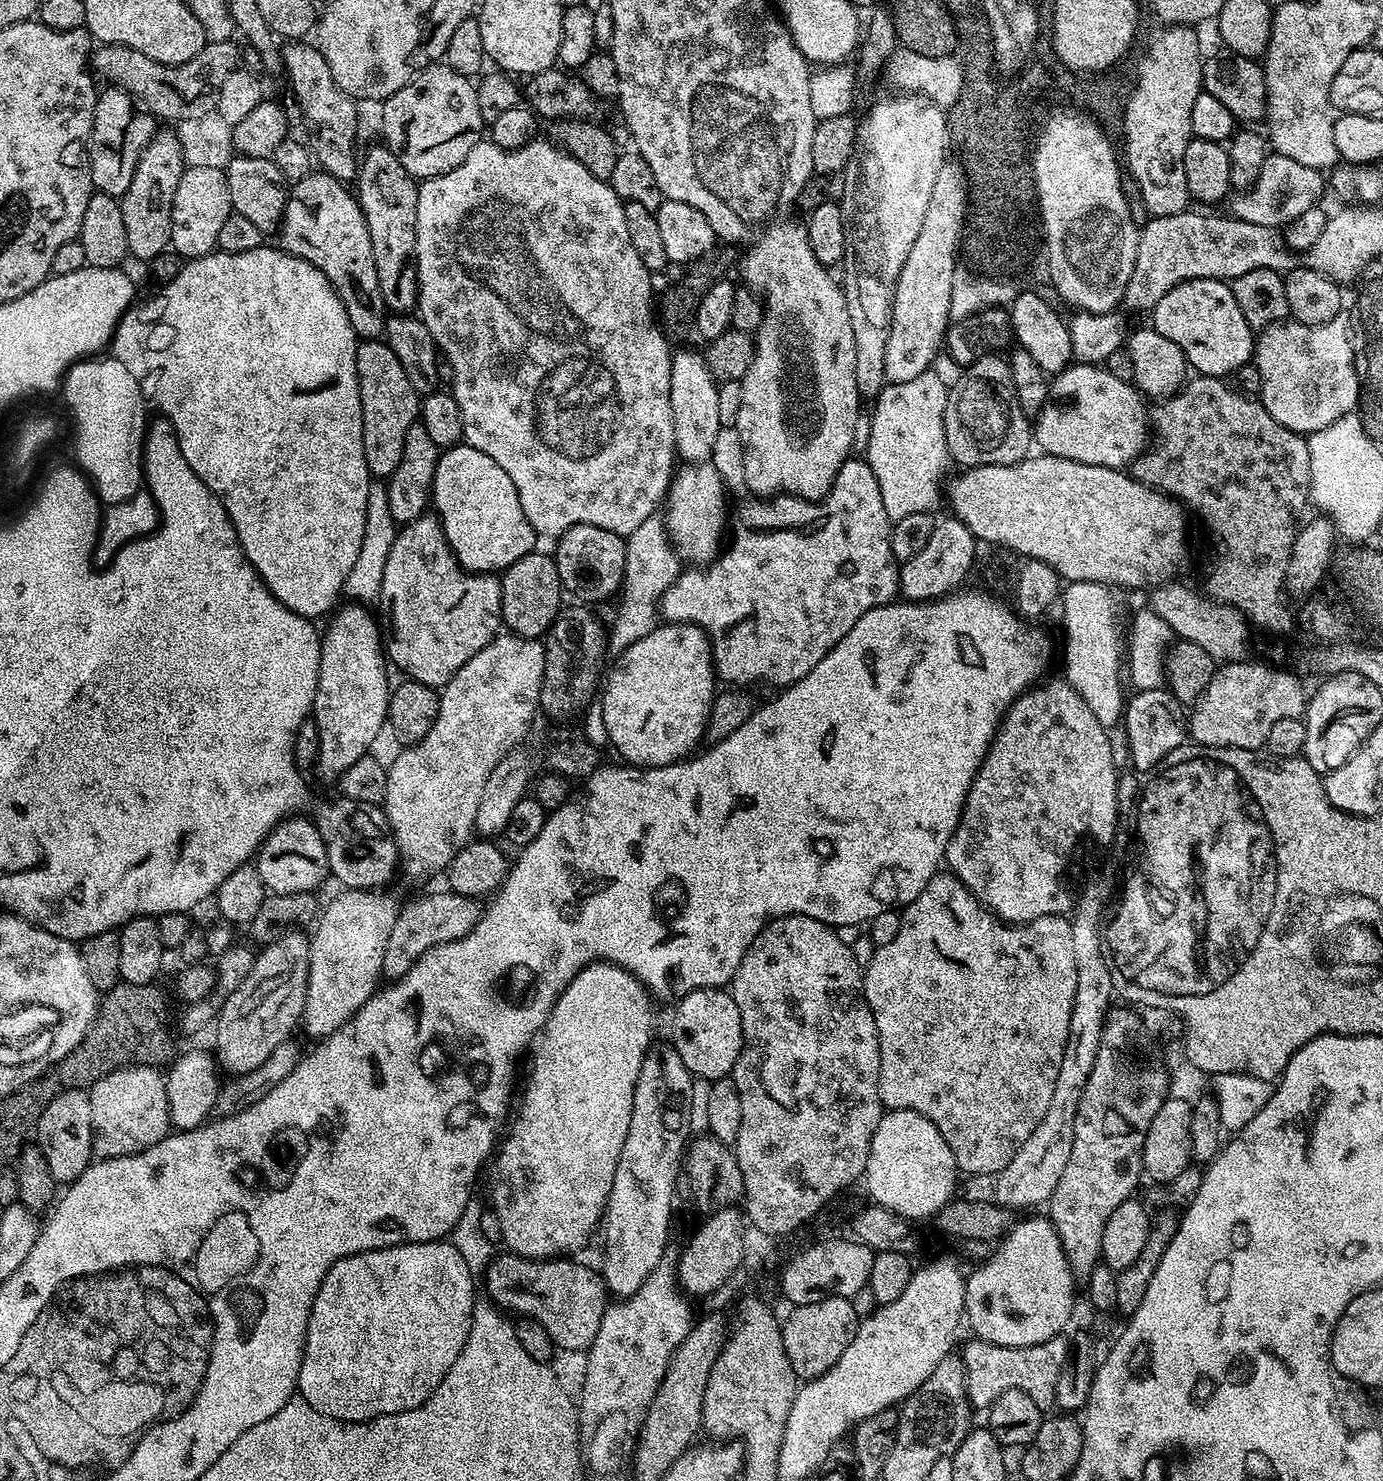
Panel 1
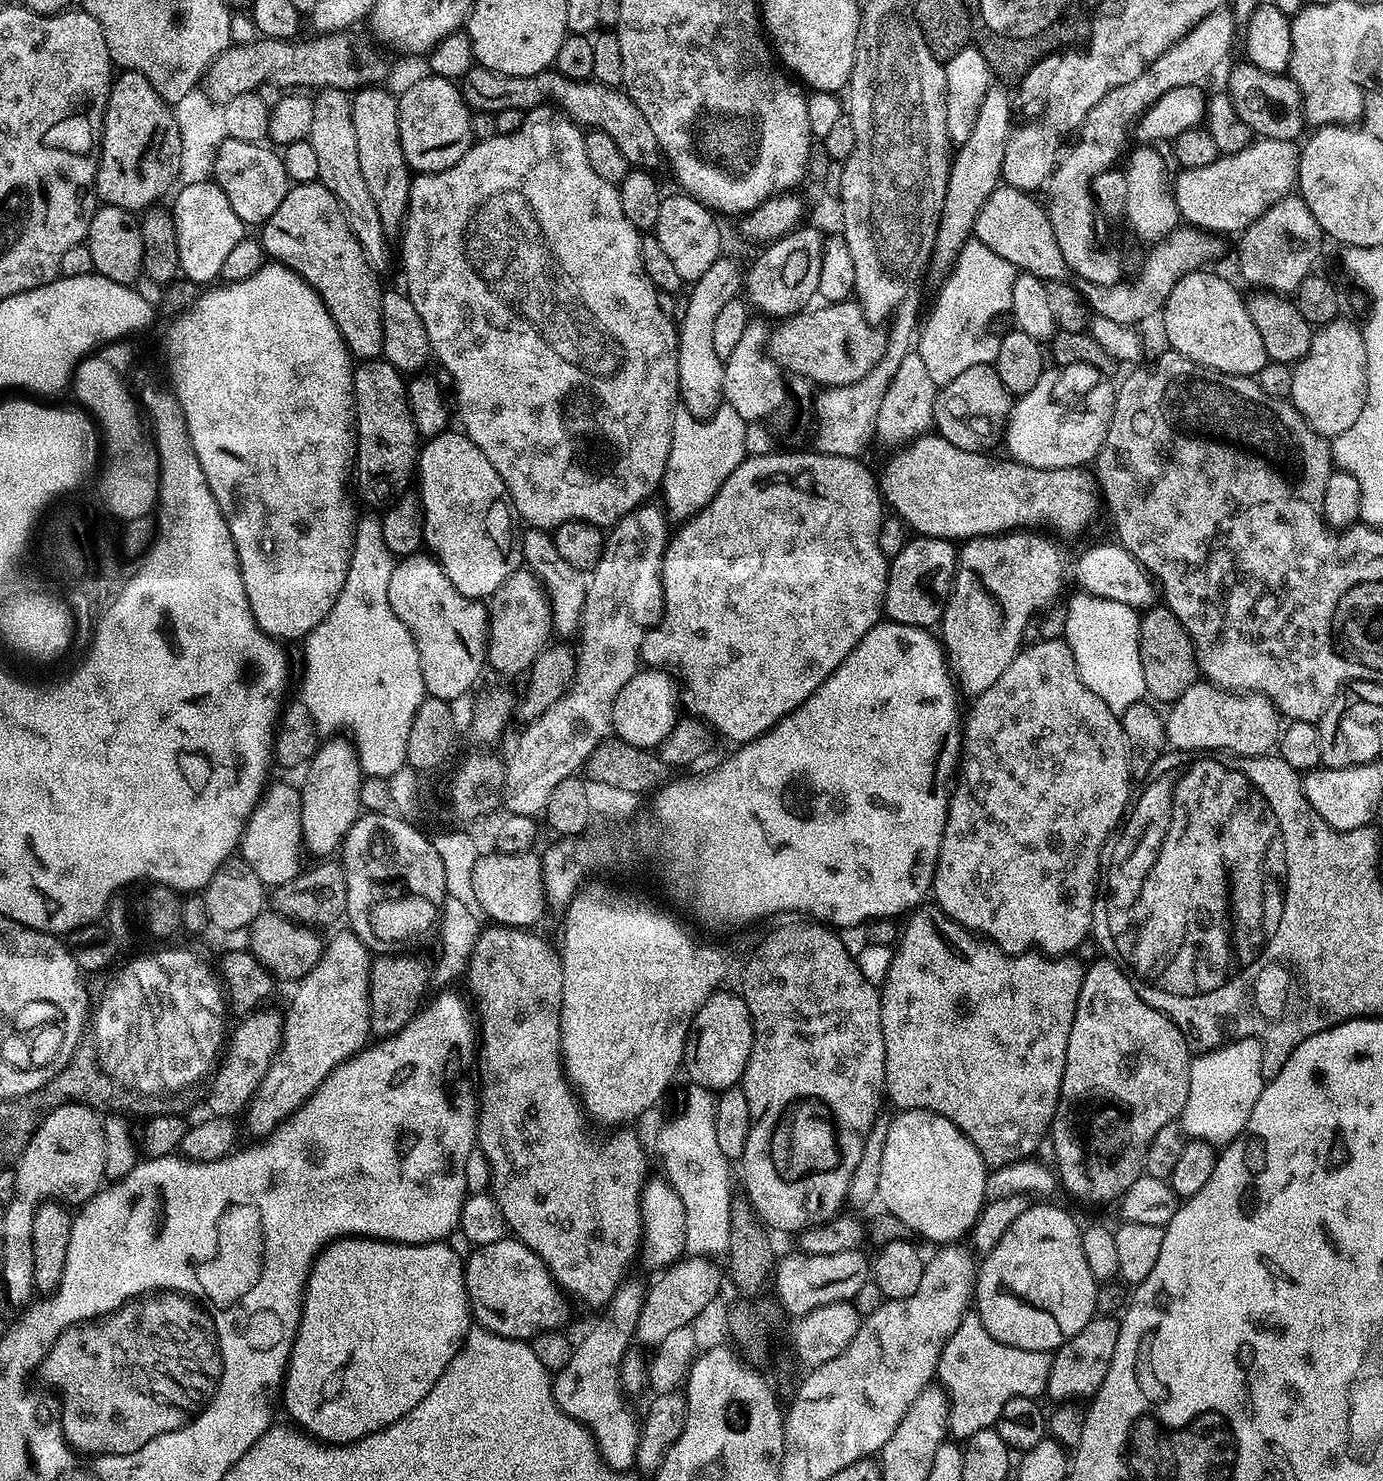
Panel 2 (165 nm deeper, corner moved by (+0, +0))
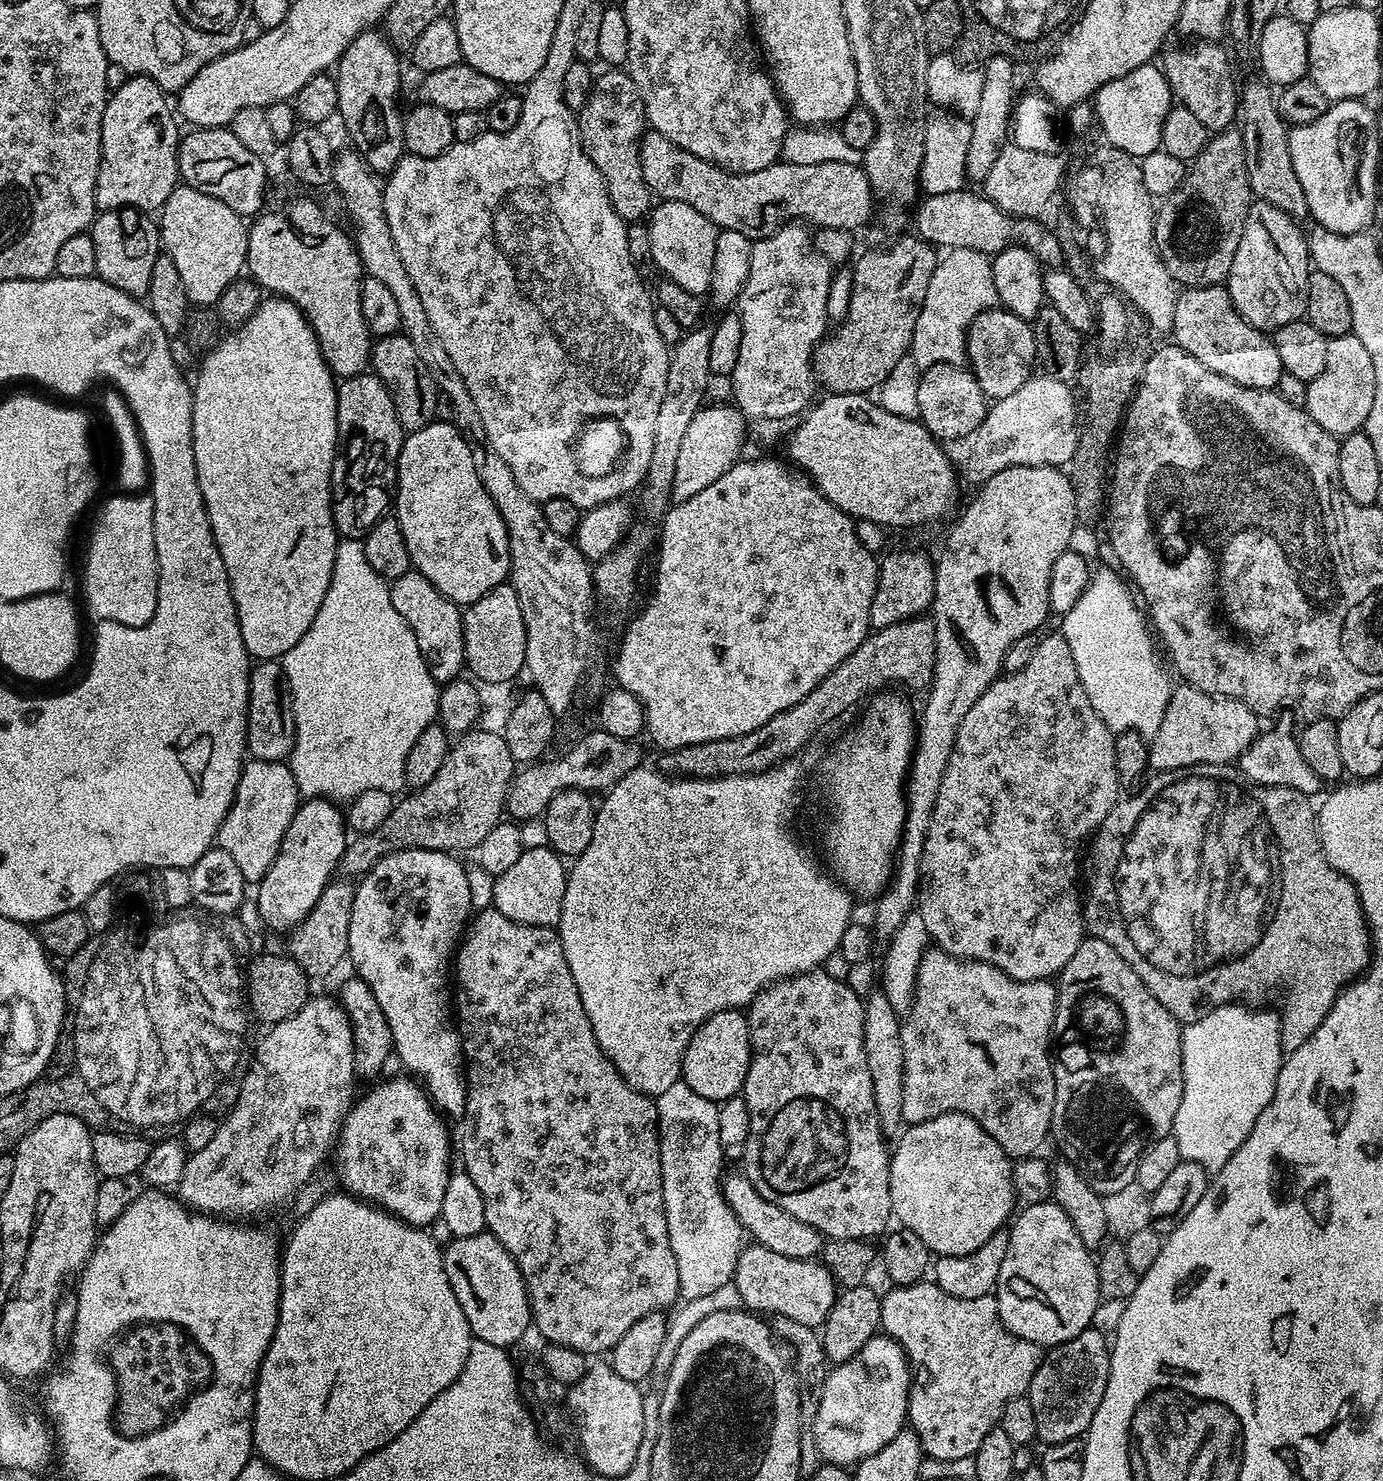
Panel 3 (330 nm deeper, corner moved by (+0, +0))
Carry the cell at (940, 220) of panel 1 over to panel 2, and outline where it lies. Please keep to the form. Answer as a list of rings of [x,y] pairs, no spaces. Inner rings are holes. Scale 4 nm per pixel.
[[[1003,87],[986,94],[982,106],[967,129],[968,137],[960,149],[955,149],[950,160],[948,181],[946,182],[946,202],[942,206],[942,218],[936,231],[936,245],[930,261],[931,271],[948,274],[962,250],[963,244],[973,235],[978,218],[978,210],[990,198],[1001,179],[1002,158],[1006,154],[1008,135],[1012,133],[1012,104]]]

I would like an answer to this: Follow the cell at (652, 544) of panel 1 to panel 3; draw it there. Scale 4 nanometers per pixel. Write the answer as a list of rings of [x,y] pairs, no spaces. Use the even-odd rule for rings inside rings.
[[[708,404],[700,408],[682,436],[681,452],[678,453],[677,469],[674,470],[674,483],[671,487],[672,500],[680,503],[694,497],[732,468],[741,457],[747,434],[746,418],[735,405]]]

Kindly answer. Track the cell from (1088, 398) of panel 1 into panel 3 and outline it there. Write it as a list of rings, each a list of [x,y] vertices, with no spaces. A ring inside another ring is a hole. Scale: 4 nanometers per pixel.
[[[1043,374],[1033,375],[1014,394],[995,401],[988,416],[970,437],[972,449],[962,468],[962,480],[971,486],[985,484],[998,470],[1010,466],[1060,468],[1070,462],[1080,437],[1078,431],[1078,396],[1062,380]]]

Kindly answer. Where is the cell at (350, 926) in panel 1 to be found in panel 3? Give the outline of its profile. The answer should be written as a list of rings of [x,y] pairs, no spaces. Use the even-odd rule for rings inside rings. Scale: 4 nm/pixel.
[[[313,995],[304,1005],[302,1010],[298,1010],[298,1014],[294,1014],[290,1018],[286,1018],[282,1022],[271,1025],[267,1029],[268,1032],[260,1040],[260,1045],[256,1048],[256,1057],[252,1060],[252,1065],[248,1068],[244,1080],[239,1081],[239,1092],[234,1103],[231,1105],[232,1113],[217,1127],[214,1138],[210,1138],[210,1143],[202,1146],[202,1150],[191,1153],[188,1162],[184,1167],[184,1173],[178,1185],[178,1196],[183,1203],[189,1208],[202,1212],[217,1218],[227,1218],[232,1222],[244,1222],[249,1218],[247,1216],[260,1216],[263,1212],[268,1212],[271,1208],[279,1206],[283,1200],[291,1201],[299,1188],[312,1176],[317,1175],[320,1163],[328,1156],[328,1151],[333,1151],[334,1145],[337,1143],[340,1126],[344,1122],[344,1115],[354,1103],[354,1095],[352,1091],[356,1088],[356,1067],[358,1061],[356,1059],[356,1051],[354,1050],[354,1038],[352,1037],[352,1024],[348,1020],[348,1015],[344,1012],[343,1006],[340,1005],[339,999],[328,996]]]

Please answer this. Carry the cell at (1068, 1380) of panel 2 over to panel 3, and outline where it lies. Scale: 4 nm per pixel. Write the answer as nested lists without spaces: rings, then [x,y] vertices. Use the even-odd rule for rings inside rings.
[[[1094,1326],[1068,1339],[1062,1344],[1051,1347],[1040,1361],[1034,1378],[1030,1378],[1030,1386],[1027,1390],[1027,1398],[1034,1409],[1034,1426],[1036,1427],[1036,1440],[1041,1445],[1056,1445],[1062,1442],[1083,1437],[1093,1421],[1094,1411],[1102,1402],[1102,1394],[1106,1390],[1106,1382],[1109,1381],[1109,1358],[1111,1347],[1107,1335],[1104,1336]]]

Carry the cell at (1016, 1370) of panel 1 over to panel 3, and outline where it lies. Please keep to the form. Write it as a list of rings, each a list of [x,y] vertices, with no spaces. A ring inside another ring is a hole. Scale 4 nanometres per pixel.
[[[921,1282],[919,1284],[902,1284],[889,1287],[889,1292],[881,1295],[881,1322],[880,1328],[883,1335],[889,1336],[892,1340],[898,1341],[900,1349],[908,1356],[908,1362],[912,1370],[912,1384],[908,1387],[908,1419],[907,1427],[918,1434],[920,1445],[924,1448],[925,1456],[933,1456],[939,1460],[949,1460],[950,1458],[966,1458],[975,1456],[978,1446],[982,1446],[982,1438],[991,1428],[997,1427],[1002,1414],[1002,1406],[1014,1398],[1025,1395],[1030,1386],[1030,1378],[1038,1370],[1042,1359],[1041,1345],[1030,1342],[1026,1338],[1018,1338],[1002,1322],[1002,1318],[996,1309],[996,1297],[989,1294],[982,1298],[954,1298],[946,1294],[935,1282]]]

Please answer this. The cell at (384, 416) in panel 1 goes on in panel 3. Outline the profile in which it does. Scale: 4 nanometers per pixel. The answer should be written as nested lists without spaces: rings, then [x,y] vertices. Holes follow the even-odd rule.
[[[368,370],[339,381],[336,413],[340,439],[332,467],[332,517],[341,537],[358,540],[385,519],[384,511],[393,503],[396,467],[406,433],[398,422],[390,390]]]

